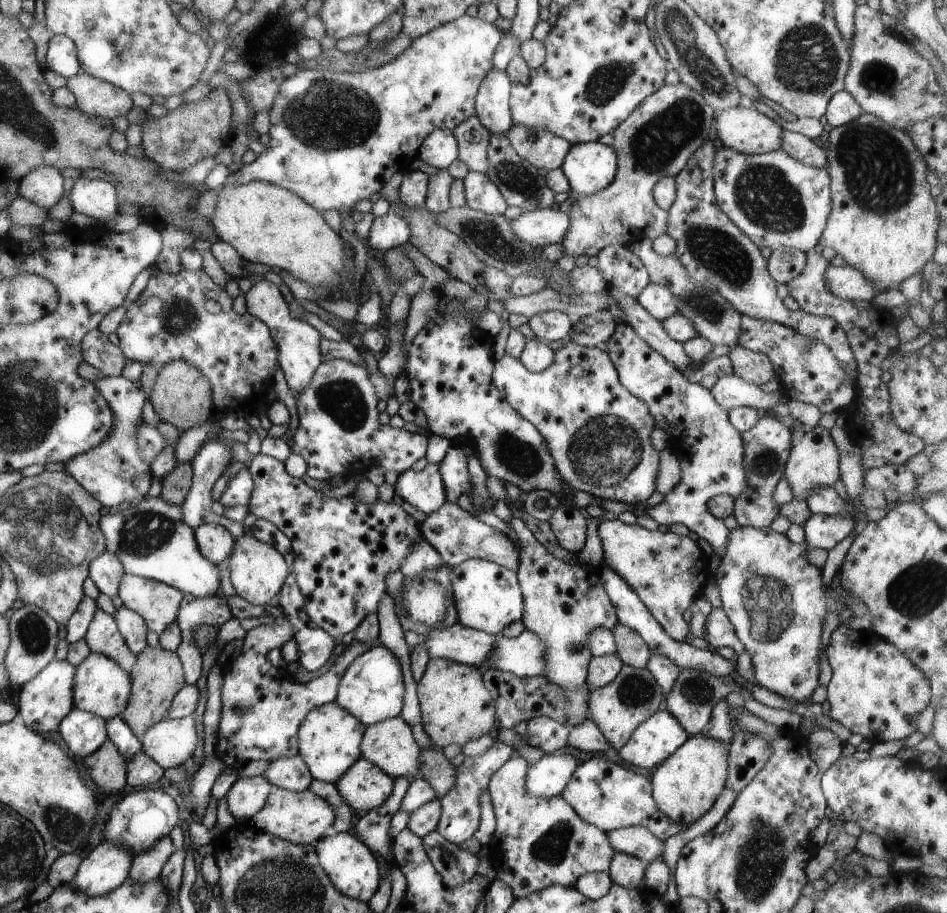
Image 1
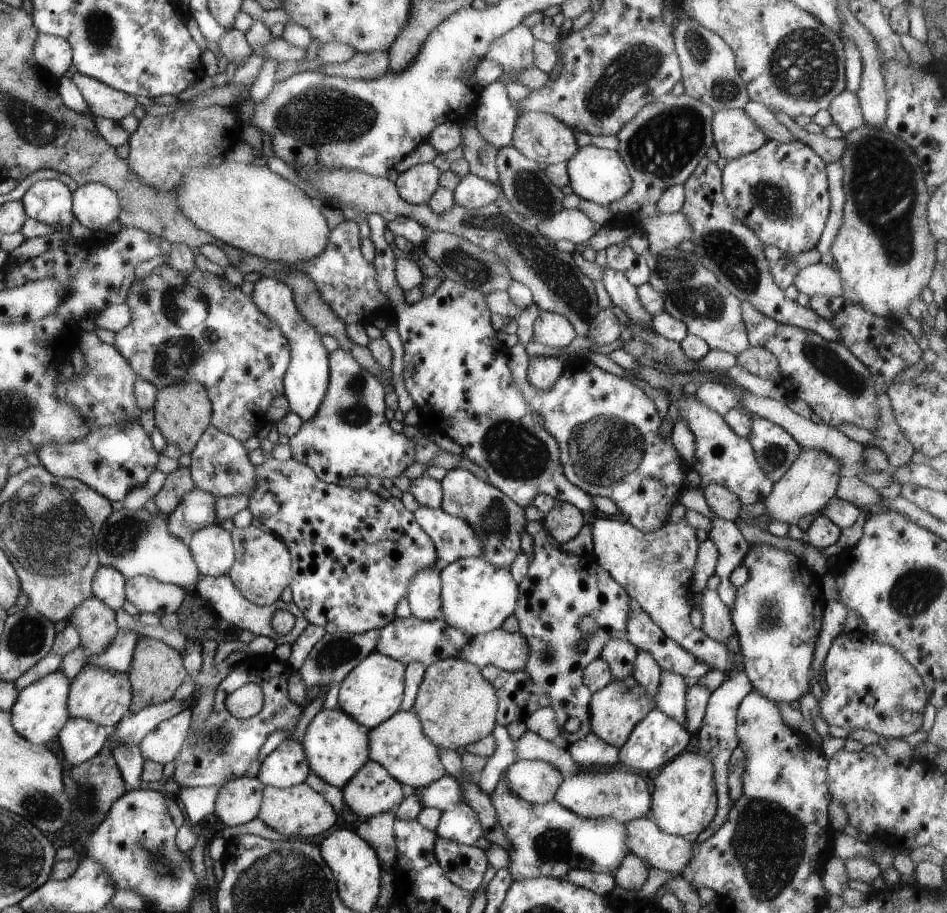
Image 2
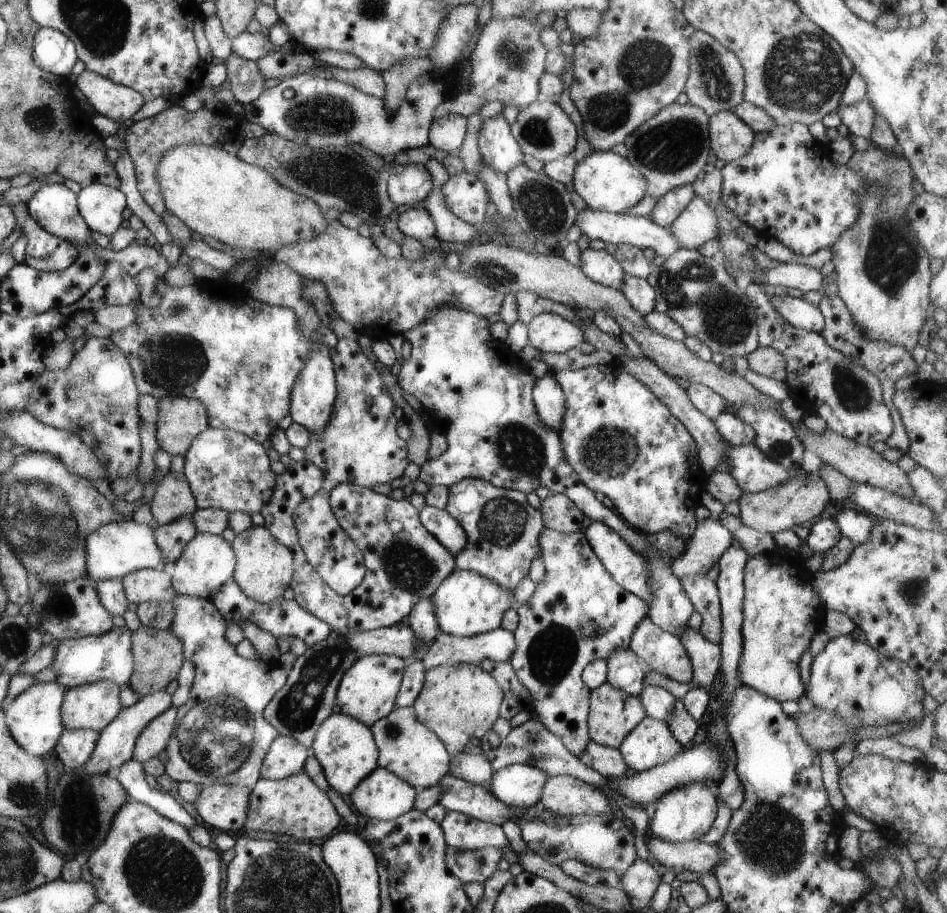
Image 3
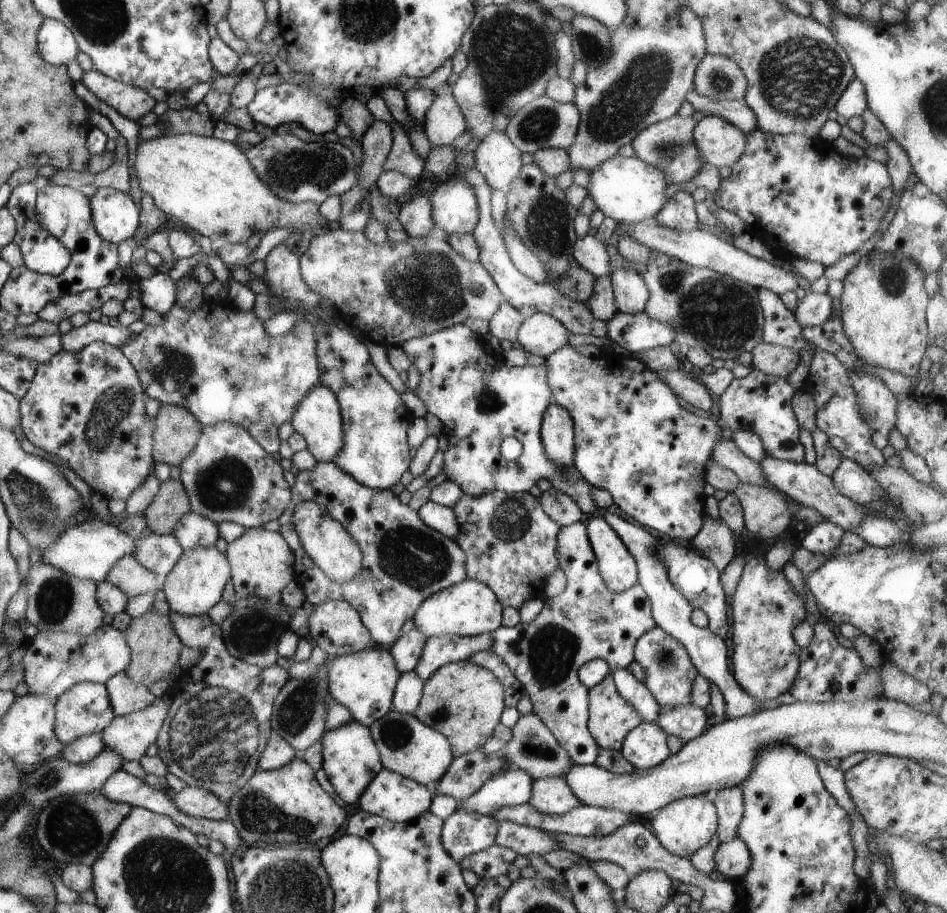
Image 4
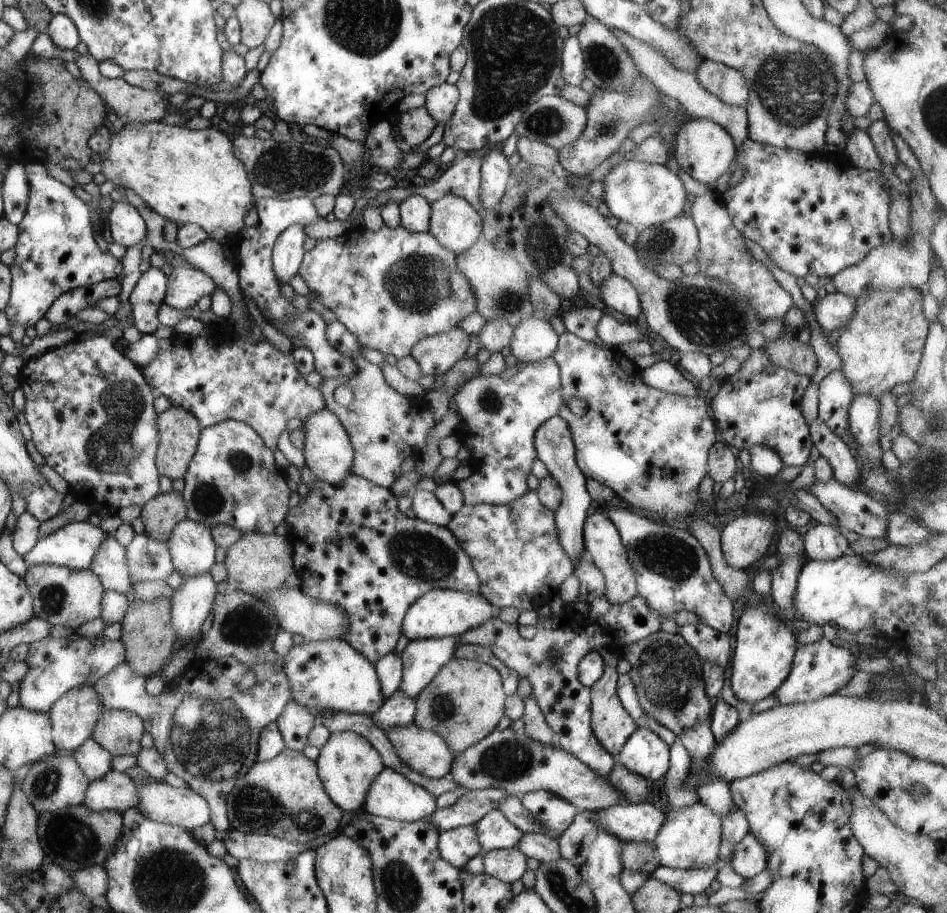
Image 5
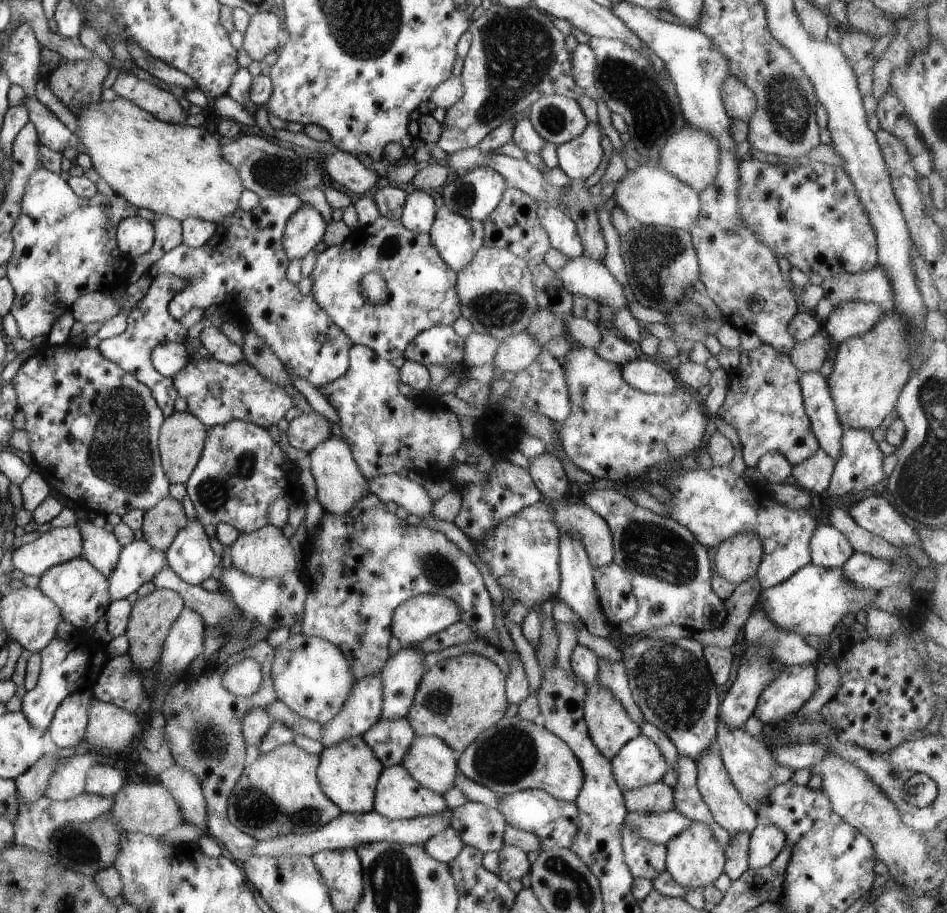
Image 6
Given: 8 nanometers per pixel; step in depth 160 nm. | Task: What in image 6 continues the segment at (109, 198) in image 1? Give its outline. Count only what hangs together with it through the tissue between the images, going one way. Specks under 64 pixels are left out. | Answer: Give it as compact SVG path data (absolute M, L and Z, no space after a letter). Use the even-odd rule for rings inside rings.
M138 215L122 219L116 234L119 249L131 258L147 253L155 241L152 223Z

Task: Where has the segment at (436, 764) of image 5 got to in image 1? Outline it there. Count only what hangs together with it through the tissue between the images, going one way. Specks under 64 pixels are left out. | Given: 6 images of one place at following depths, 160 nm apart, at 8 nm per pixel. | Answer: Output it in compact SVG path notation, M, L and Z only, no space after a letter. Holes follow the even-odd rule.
M401 715L368 726L363 732L360 750L365 760L376 764L382 772L387 773L393 779L418 779L422 750L416 743L408 722Z

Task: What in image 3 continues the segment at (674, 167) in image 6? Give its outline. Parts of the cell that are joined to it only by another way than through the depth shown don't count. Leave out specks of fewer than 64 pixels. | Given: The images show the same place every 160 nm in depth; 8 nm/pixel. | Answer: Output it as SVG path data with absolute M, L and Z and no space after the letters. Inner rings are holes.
M734 111L709 116L710 148L727 163L743 157L752 148L755 132Z

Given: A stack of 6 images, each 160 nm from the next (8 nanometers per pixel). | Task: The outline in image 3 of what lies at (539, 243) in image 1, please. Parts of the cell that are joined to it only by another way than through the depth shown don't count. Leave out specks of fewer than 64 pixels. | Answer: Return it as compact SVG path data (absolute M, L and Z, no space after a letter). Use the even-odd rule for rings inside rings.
M586 207L578 211L573 225L580 230L582 236L591 240L602 240L605 244L631 244L641 248L652 248L658 258L667 259L681 250L680 243L671 234L669 228L655 225L648 217L635 217L626 213L611 213L608 211L595 211Z

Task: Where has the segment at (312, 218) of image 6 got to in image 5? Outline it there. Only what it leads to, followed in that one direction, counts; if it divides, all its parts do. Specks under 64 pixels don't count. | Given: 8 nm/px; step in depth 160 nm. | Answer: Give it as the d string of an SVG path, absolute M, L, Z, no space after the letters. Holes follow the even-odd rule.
M300 225L289 226L278 235L271 263L280 284L286 284L298 274L305 255L304 242L307 237L307 232L304 232L304 227Z

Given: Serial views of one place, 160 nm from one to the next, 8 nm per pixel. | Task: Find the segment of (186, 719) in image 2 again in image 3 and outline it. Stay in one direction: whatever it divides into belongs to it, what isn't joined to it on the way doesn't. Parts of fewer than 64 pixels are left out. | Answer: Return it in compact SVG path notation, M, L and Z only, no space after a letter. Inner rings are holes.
M171 706L142 729L133 750L133 757L140 762L146 762L157 757L160 752L166 751L176 723L178 723L178 710Z

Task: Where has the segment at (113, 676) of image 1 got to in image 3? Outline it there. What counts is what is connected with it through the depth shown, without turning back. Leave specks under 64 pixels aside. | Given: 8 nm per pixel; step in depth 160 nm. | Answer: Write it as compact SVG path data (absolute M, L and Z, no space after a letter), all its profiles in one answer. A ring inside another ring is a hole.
M96 681L67 689L62 706L63 724L66 729L104 731L124 708L120 700L120 687L118 683L112 681Z

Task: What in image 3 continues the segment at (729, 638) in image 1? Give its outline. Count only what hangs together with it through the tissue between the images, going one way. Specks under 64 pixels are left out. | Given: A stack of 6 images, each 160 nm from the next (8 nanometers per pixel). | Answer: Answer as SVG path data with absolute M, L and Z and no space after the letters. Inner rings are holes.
M707 576L684 577L682 580L696 612L702 616L700 632L712 642L719 644L721 631L721 602L715 581Z

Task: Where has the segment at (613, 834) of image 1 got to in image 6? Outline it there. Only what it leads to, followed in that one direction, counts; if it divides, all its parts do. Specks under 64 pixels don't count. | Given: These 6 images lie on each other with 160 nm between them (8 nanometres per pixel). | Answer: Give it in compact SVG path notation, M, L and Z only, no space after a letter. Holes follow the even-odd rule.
M757 818L757 825L750 833L748 847L749 868L768 867L786 846L786 835L780 828Z

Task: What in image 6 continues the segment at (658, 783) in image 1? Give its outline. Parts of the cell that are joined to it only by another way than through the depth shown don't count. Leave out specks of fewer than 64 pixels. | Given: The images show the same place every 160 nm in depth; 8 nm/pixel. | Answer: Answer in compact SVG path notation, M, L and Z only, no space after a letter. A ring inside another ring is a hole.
M692 821L688 828L667 840L664 846L667 850L666 870L670 872L670 876L676 882L679 882L682 886L690 887L691 890L696 888L701 890L714 883L724 872L725 850L708 823Z

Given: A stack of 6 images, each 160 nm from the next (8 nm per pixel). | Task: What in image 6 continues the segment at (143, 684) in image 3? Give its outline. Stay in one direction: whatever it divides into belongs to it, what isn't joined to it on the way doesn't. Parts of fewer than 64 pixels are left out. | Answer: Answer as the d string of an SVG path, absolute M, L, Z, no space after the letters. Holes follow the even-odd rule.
M156 589L152 594L139 597L131 606L131 616L125 632L134 666L140 673L152 670L160 660L165 638L180 612L185 607L183 598L172 589Z

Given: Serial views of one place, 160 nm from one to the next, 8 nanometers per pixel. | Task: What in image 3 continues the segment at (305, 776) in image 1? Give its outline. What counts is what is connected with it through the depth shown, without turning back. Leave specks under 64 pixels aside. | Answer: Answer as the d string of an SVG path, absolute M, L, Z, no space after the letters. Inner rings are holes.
M279 734L268 747L261 764L260 776L273 781L287 779L302 771L312 754L311 749L295 738Z

